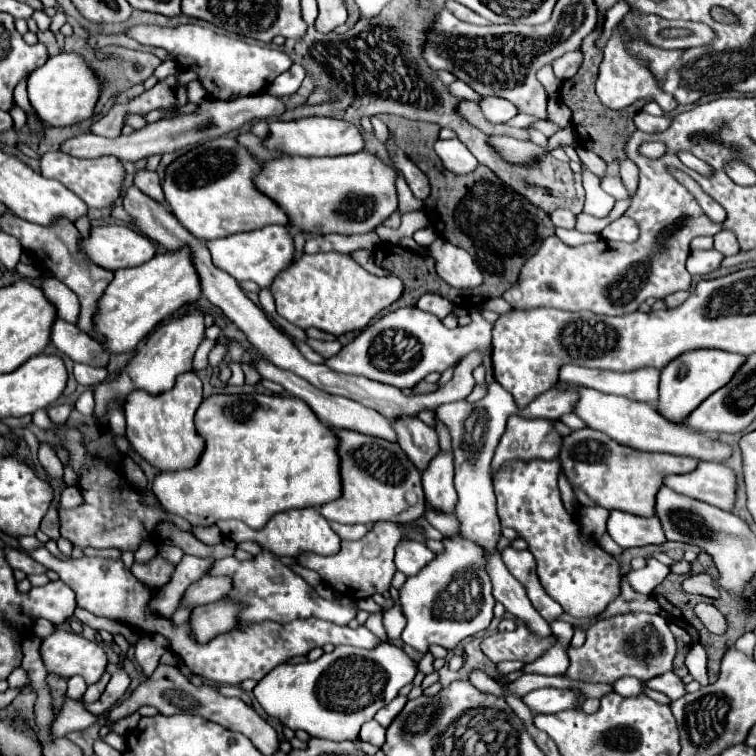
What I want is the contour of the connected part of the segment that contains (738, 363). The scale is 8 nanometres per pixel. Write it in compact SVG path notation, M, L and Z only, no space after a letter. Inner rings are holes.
M693 349L675 357L675 361L667 363L661 371L657 401L659 413L663 413L663 417L671 417L671 421L683 423L683 417L687 417L687 413L691 413L691 409L695 409L711 393L725 387L745 361L747 357L721 349Z

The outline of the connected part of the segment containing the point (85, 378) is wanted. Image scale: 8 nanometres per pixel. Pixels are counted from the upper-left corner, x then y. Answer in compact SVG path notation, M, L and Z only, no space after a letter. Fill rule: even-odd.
M77 363L75 369L73 369L73 375L75 375L75 379L77 379L79 385L95 387L97 383L101 383L101 381L107 379L107 369L97 369L97 367L89 367L89 365Z

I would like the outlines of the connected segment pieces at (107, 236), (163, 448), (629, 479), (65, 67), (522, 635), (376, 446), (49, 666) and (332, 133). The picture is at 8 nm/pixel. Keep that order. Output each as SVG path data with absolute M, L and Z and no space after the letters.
M125 225L93 227L91 237L81 241L81 249L99 267L113 271L141 265L155 255L151 239Z
M187 371L177 377L177 383L171 391L149 397L145 391L135 391L125 401L127 417L127 439L133 449L157 471L181 471L197 465L203 453L205 439L195 429L195 411L203 401L201 379Z
M595 429L573 431L569 437L565 437L559 461L563 467L563 471L559 471L559 489L561 489L561 499L569 511L575 509L575 495L577 495L577 501L585 507L601 505L605 509L619 509L639 515L655 513L655 497L663 487L663 479L667 475L691 473L699 465L699 461L691 457L635 451L627 445L619 445L617 441Z
M59 53L27 77L31 107L49 127L67 127L93 117L95 103L101 97L101 81L79 53Z
M517 625L511 633L495 633L481 643L481 651L491 661L535 661L541 657L551 645L555 643L555 637L539 639L535 637L525 625Z
M333 429L341 441L341 477L343 477L343 495L331 503L319 507L327 521L337 523L411 523L425 513L425 497L421 489L421 473L411 465L407 455L399 449L397 443L369 437L357 431Z
M55 629L45 637L39 653L47 673L55 673L63 679L82 675L87 685L96 683L107 665L107 655L95 641L65 629Z
M307 117L297 121L273 121L269 123L271 135L265 139L265 145L275 151L283 151L287 155L307 155L307 157L337 157L357 153L365 147L361 131L343 119L331 117Z

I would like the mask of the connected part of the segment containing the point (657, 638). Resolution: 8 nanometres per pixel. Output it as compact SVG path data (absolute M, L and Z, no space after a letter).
M625 613L593 623L587 629L585 645L579 649L569 647L571 667L567 671L567 677L589 683L609 683L609 685L625 675L649 681L659 673L671 671L673 657L675 657L675 637L661 615Z

